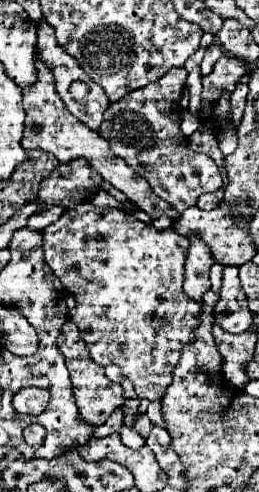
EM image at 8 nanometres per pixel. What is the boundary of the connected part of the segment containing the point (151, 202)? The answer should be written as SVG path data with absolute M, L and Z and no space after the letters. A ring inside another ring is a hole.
M37 60L37 72L39 72L39 78L37 78L35 86L23 90L23 108L27 112L27 118L25 118L25 132L21 138L21 146L25 150L51 152L61 164L73 162L77 158L85 158L91 164L91 168L101 174L103 180L107 180L115 188L119 188L131 202L137 202L137 206L141 210L145 210L151 218L159 218L161 214L169 214L173 220L177 220L179 214L175 210L169 210L167 204L153 194L147 180L143 180L139 174L135 174L131 166L127 166L121 158L117 158L111 152L107 140L103 140L95 130L77 122L75 116L71 116L67 112L63 100L55 92L55 86L51 84L51 72L47 72L47 68L43 68L43 64L39 64L39 60Z

